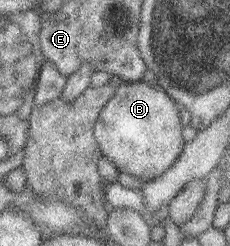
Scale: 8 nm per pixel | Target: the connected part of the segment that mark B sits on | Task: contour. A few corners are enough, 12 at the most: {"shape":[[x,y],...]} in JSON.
{"shape":[[119,82],[92,127],[117,172],[143,184],[174,163],[180,107]]}

